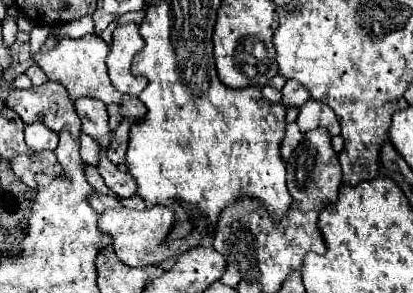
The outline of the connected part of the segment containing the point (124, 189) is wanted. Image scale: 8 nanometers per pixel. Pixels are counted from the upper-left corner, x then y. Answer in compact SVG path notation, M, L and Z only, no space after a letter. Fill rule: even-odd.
M105 152L99 154L99 166L97 166L99 174L103 176L105 184L111 188L111 192L119 198L129 198L135 194L135 180L127 174L127 172L121 172L107 156Z

